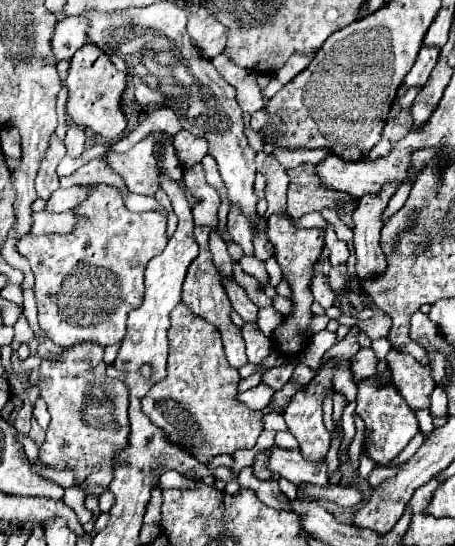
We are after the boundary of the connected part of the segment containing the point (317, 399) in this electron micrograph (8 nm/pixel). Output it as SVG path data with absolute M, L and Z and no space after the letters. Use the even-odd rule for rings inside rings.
M335 359L325 361L319 367L319 371L313 377L313 381L309 385L305 385L303 391L297 391L295 399L291 399L291 403L287 405L287 409L283 413L283 419L285 419L287 427L289 427L289 431L299 441L301 455L305 459L311 459L313 463L323 461L327 457L327 451L329 451L329 445L331 445L331 435L329 435L329 431L323 425L323 401L329 395L329 391L333 389L333 375L335 375L335 371L337 371L337 361Z

